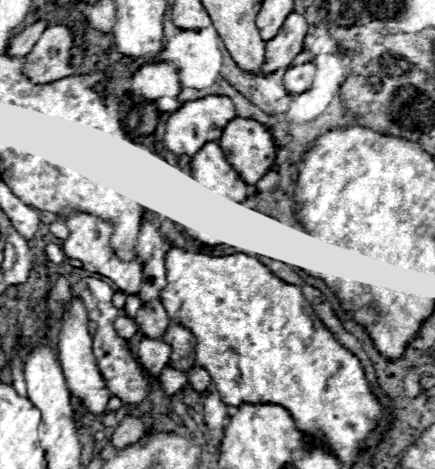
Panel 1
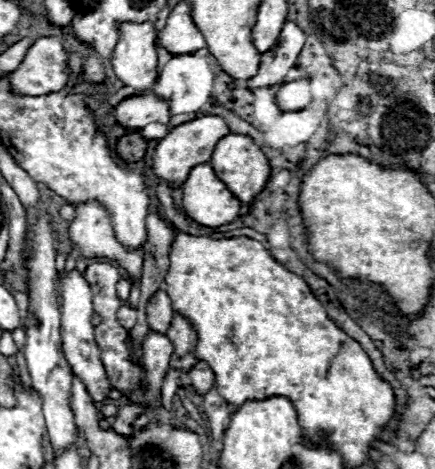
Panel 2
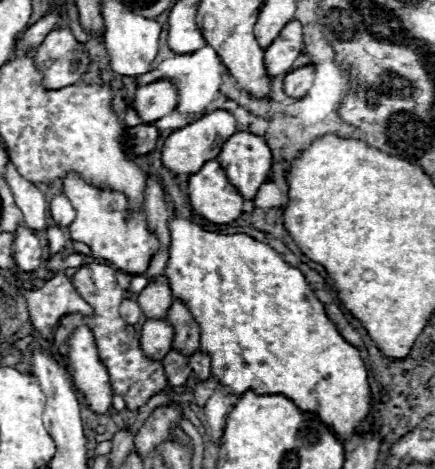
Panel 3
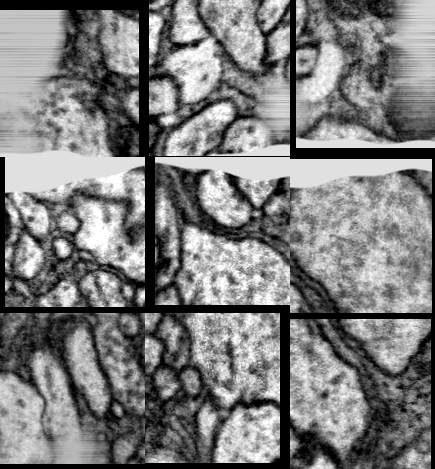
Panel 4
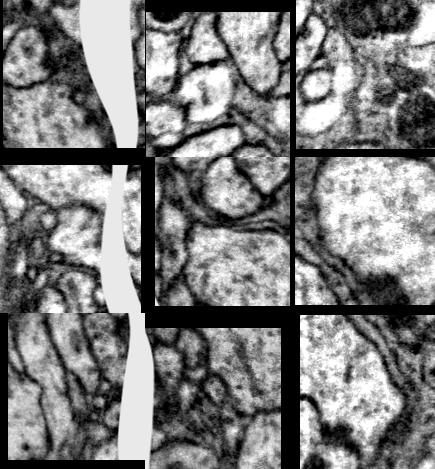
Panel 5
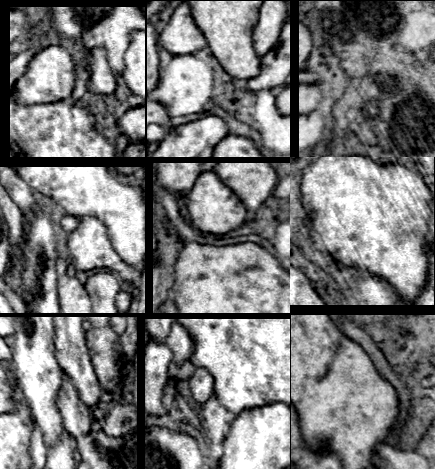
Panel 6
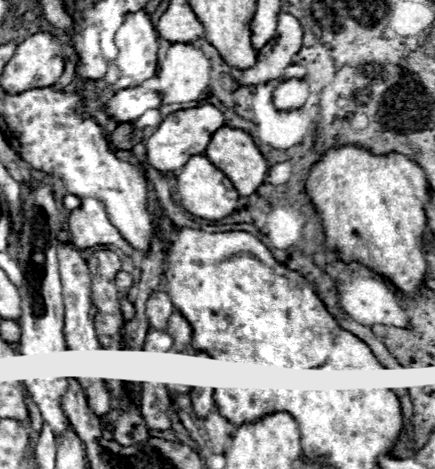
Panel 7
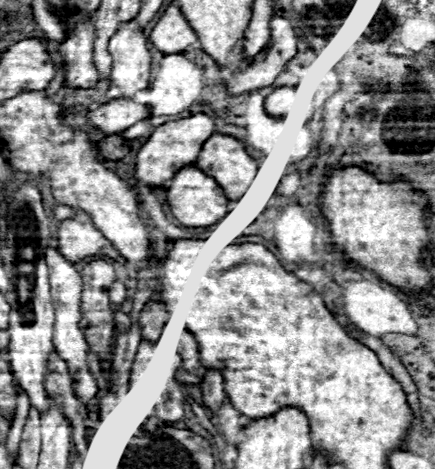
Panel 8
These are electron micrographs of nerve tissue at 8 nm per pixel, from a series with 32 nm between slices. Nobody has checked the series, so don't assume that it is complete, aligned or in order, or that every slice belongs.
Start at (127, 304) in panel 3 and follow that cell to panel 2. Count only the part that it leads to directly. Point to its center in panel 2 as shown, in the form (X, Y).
(127, 316)

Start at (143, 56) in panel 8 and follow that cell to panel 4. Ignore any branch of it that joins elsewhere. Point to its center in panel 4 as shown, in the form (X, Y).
(125, 45)

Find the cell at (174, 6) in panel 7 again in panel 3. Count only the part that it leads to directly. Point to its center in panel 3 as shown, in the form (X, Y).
(184, 34)

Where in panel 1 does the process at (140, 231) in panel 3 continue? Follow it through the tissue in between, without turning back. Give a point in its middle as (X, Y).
(90, 243)

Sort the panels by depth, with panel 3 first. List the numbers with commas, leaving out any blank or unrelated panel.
3, 4, 1, 5, 2, 6, 7, 8

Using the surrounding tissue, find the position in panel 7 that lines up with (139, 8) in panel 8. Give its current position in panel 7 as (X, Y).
(146, 0)

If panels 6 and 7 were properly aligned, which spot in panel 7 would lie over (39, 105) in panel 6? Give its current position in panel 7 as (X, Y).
(30, 90)

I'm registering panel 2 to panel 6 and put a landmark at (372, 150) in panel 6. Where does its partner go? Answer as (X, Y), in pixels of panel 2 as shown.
(363, 150)

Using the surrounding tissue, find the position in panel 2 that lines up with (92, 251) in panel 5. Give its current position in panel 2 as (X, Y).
(110, 243)

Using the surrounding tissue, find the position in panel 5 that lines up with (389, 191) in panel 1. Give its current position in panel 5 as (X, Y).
(399, 203)

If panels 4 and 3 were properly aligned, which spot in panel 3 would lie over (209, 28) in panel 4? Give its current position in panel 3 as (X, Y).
(206, 38)

